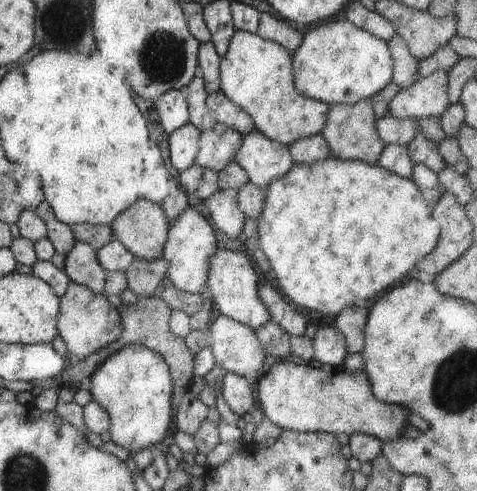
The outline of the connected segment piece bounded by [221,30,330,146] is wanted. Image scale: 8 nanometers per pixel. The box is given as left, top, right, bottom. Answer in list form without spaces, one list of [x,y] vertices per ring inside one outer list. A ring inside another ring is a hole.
[[[237,30],[237,34],[233,36],[229,51],[222,57],[221,92],[253,118],[257,132],[284,145],[289,146],[302,138],[321,134],[329,124],[330,105],[306,97],[297,89],[293,54],[284,45],[267,41],[257,33]]]

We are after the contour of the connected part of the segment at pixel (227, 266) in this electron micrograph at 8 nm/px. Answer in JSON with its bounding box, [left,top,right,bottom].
[206,249,272,330]

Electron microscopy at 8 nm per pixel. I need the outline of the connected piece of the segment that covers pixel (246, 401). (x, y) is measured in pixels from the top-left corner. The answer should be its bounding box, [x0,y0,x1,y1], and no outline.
[222,373,256,418]

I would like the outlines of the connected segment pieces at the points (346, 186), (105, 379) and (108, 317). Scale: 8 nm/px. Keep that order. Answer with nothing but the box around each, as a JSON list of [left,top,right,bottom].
[[258,156,441,317],[90,344,172,455],[58,281,124,361]]

